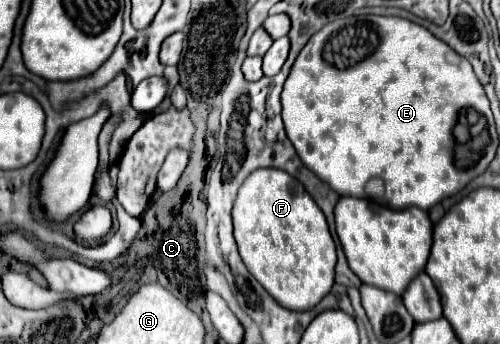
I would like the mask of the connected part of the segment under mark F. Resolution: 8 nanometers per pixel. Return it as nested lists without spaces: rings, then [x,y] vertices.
[[[257,168],[257,172],[251,172],[233,204],[233,228],[245,268],[287,310],[309,310],[331,290],[337,262],[335,242],[331,240],[323,212],[297,178],[277,168]]]

